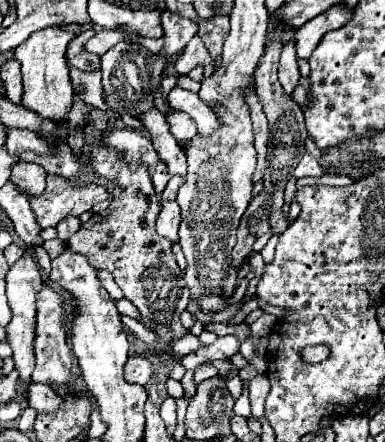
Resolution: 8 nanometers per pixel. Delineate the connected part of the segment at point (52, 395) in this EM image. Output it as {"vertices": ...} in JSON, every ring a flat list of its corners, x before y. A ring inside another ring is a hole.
{"vertices":[[29,383,25,395,37,413,57,413,63,407,63,399,49,385]]}

